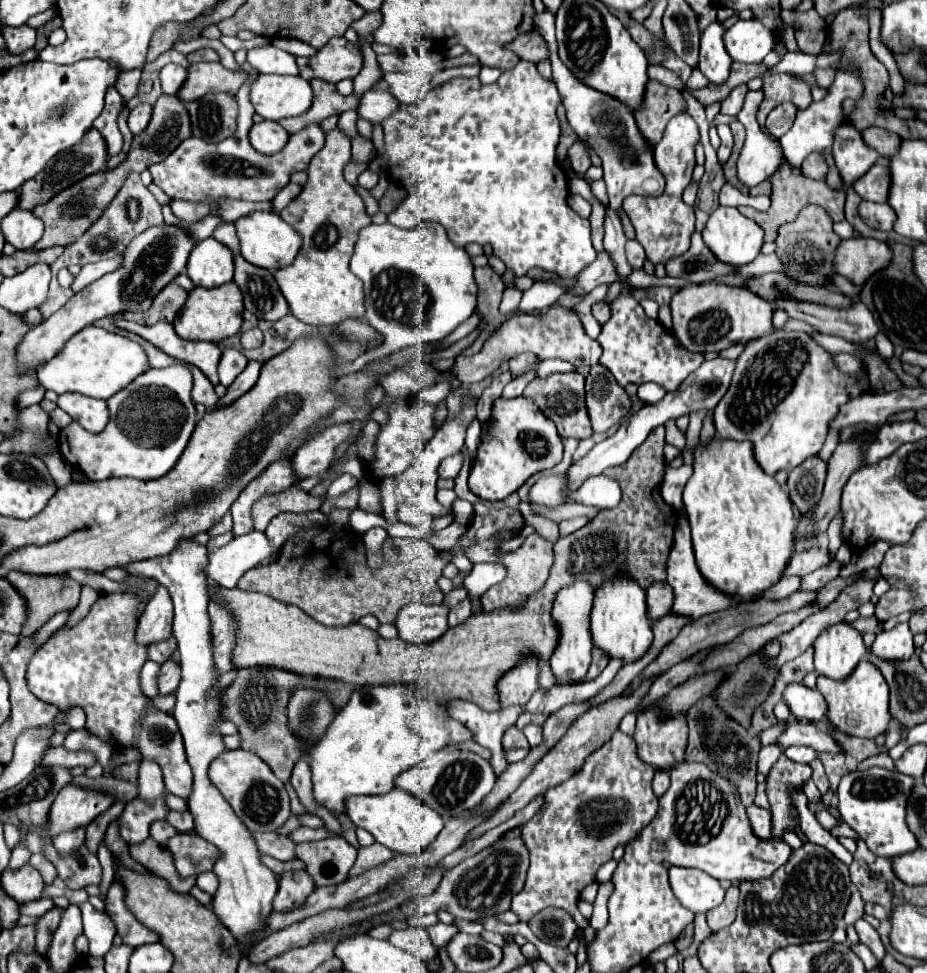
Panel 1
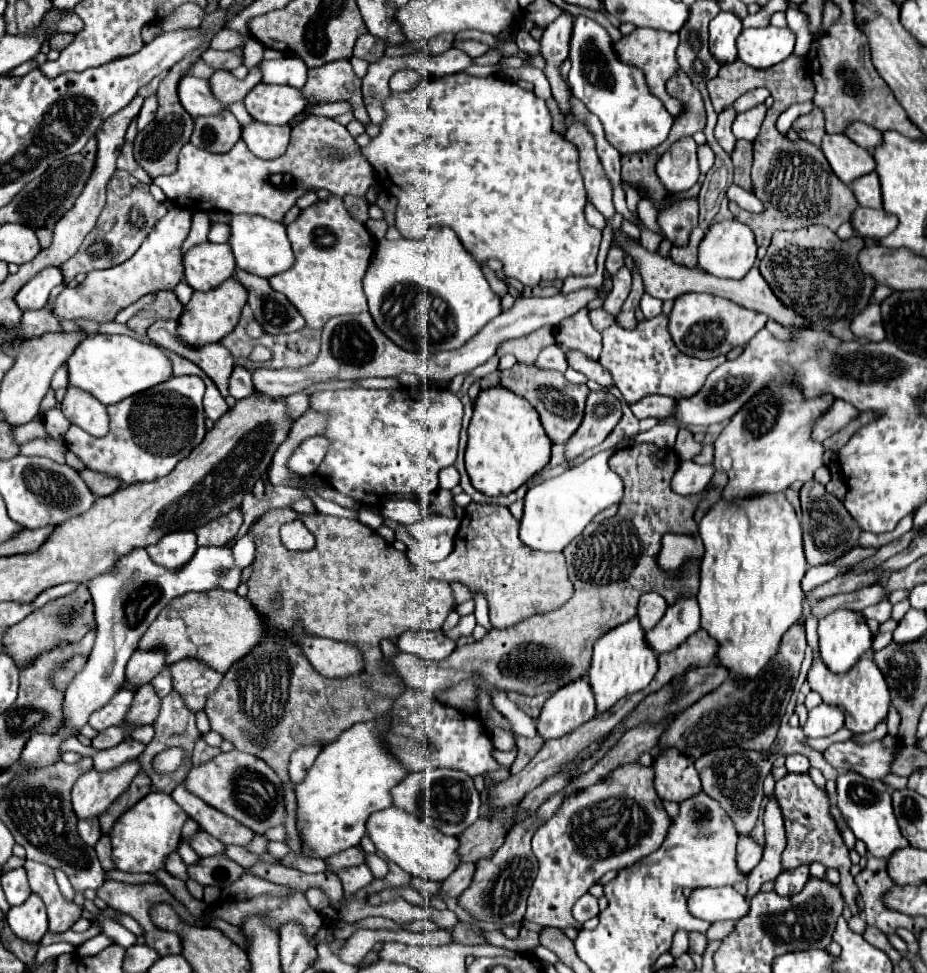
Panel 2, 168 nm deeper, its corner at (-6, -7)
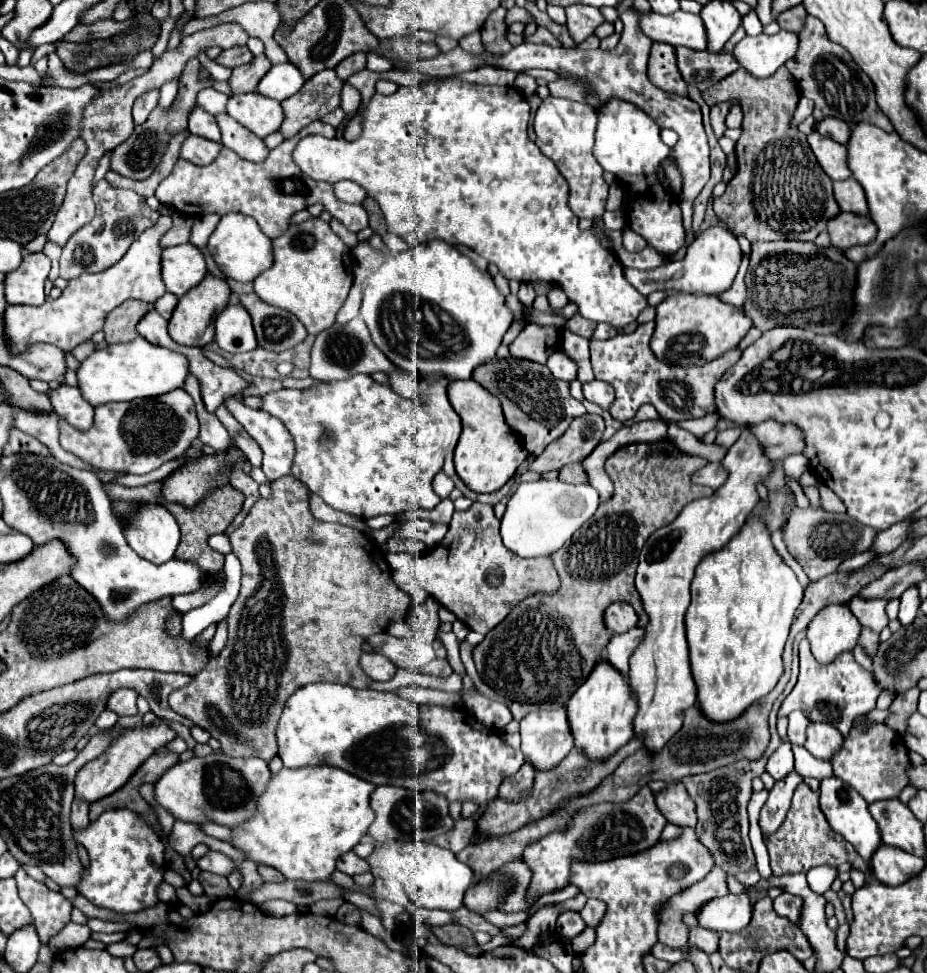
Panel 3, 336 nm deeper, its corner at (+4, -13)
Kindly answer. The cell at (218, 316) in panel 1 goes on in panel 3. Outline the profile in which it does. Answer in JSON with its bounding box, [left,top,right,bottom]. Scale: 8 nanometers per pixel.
[168,274,232,348]

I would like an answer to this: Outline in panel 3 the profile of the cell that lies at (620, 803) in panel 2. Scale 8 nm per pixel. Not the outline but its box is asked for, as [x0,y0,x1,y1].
[522,786,666,900]

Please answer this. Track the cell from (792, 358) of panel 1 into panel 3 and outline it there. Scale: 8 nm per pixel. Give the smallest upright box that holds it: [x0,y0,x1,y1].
[628,424,774,750]

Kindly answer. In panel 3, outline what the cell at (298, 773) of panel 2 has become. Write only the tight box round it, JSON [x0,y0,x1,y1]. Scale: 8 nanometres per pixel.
[276,684,524,804]

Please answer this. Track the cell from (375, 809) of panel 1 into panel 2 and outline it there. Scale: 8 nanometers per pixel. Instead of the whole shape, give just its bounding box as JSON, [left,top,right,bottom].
[368,806,460,882]

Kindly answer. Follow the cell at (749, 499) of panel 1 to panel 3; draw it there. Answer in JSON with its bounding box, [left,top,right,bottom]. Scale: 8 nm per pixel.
[686,516,804,720]

